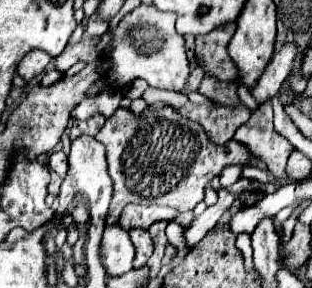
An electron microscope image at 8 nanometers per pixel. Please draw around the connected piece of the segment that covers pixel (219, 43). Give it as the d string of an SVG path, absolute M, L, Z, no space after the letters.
M225 24L205 36L197 36L197 46L195 46L197 58L203 60L205 72L221 82L237 80L237 68L227 54L227 44L233 34L235 34L235 24Z

